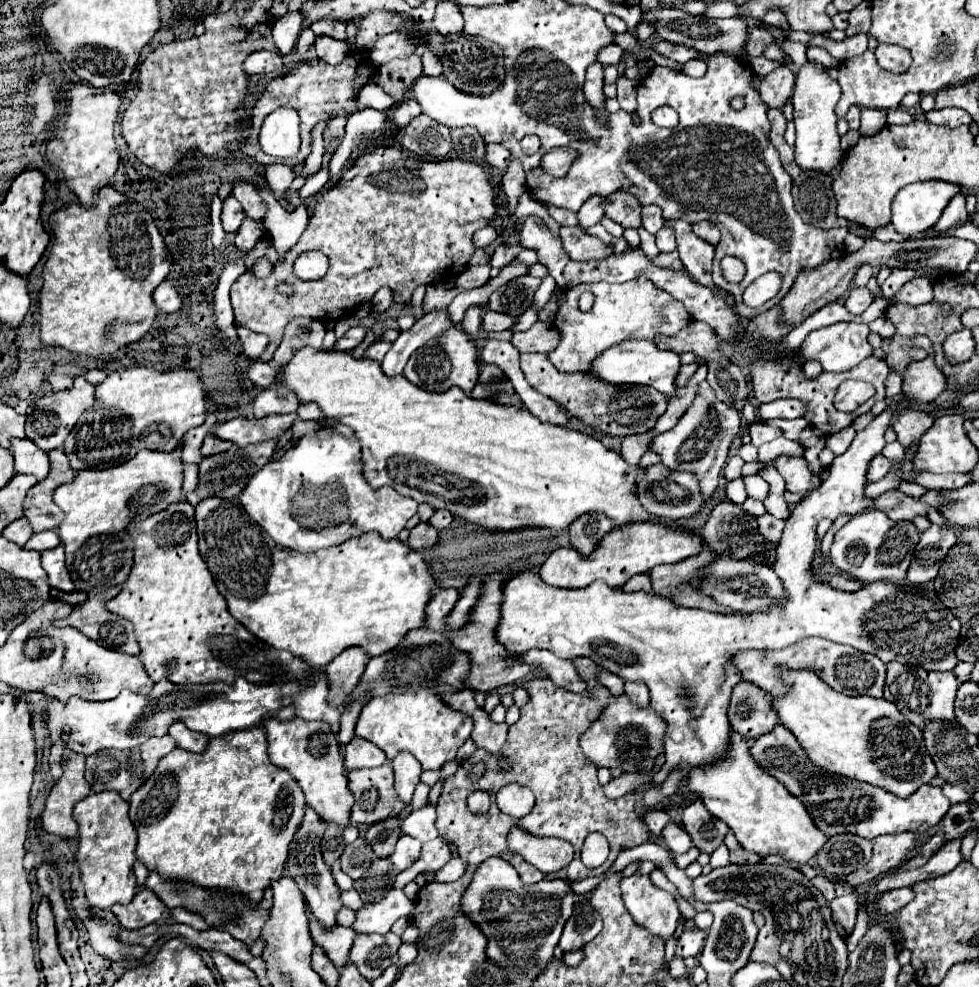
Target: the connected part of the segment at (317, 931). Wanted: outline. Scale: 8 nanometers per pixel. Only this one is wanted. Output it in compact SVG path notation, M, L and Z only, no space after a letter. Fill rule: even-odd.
M307 909L307 915L309 915L309 933L311 933L311 939L315 945L319 945L325 955L331 959L331 963L341 969L347 965L349 961L349 947L355 939L355 931L351 931L349 927L339 927L335 925L333 929L325 929Z

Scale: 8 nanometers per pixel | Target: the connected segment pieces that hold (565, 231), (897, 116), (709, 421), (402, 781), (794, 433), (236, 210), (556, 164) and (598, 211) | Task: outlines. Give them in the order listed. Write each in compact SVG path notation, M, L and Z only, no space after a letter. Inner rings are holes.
M561 227L559 235L563 239L563 247L565 247L567 255L573 257L573 261L603 259L603 257L609 257L609 253L611 253L607 243L603 243L601 239L597 239L593 235L583 233L583 229L579 229L579 227Z
M901 107L887 113L887 123L889 125L907 125L909 121L913 121L913 117L905 109L901 109Z
M701 381L691 407L683 413L683 417L673 429L653 437L653 441L649 443L649 451L657 453L661 457L661 463L671 471L691 471L701 485L703 499L709 501L717 489L721 469L727 463L729 447L733 437L739 433L739 427L739 411L733 405L725 405L723 401L719 401L711 385L707 381Z
M401 751L391 761L391 765L393 765L393 771L395 771L395 789L397 789L397 795L401 795L401 801L411 803L415 785L419 783L419 775L421 775L419 761L411 753Z
M799 417L799 419L795 419L795 421L785 421L785 419L769 419L765 421L767 425L775 425L775 427L779 427L781 431L783 431L783 437L787 437L787 439L791 441L800 441L801 431L809 425L803 417Z
M231 195L223 201L223 213L221 213L221 221L223 221L223 229L225 233L237 233L241 223L245 219L245 213L241 209L241 203Z
M555 147L551 149L545 157L543 157L543 169L547 173L551 173L553 177L561 177L565 175L565 171L573 165L571 161L575 159L575 153L571 149L565 147Z
M591 197L577 213L577 221L583 229L597 225L603 217L605 217L605 209L603 209L603 199L601 197Z

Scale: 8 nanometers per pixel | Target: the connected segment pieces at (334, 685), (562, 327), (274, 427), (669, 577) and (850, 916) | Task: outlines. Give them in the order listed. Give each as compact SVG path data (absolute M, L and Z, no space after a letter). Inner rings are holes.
M353 647L353 649L345 649L325 667L325 675L329 681L329 697L327 697L329 705L345 703L349 693L359 683L367 661L369 657L361 649Z
M647 277L631 279L621 285L611 283L593 283L577 285L567 291L563 305L557 311L555 325L561 331L561 343L547 357L559 371L589 371L589 361L597 353L609 349L623 339L653 339L655 335L673 335L687 327L691 321L687 309L669 293L655 287ZM583 291L595 295L595 305L589 313L581 313L577 301Z
M297 413L269 415L263 419L237 417L237 419L219 423L217 427L211 429L211 433L219 439L227 439L239 447L245 447L249 443L257 443L257 441L265 441L265 439L273 439L273 437L283 435L287 429L291 429L295 419L297 419Z
M703 549L697 557L691 557L689 561L677 563L677 565L661 565L653 569L651 581L653 581L653 591L657 595L669 597L677 605L683 607L699 607L705 611L719 611L719 613L731 613L731 609L721 609L721 605L713 603L713 599L703 597L699 591L695 591L691 585L687 585L687 577L697 573L697 569L705 567L713 557L709 549Z
M845 893L841 897L835 897L831 903L829 903L831 911L837 913L837 919L841 921L841 925L845 925L845 929L849 929L849 933L853 931L853 925L855 925L855 917L857 917L857 911L859 911L859 897L857 893Z

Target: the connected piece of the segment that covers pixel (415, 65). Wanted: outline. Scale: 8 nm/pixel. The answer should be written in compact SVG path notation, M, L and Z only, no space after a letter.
M411 55L409 59L393 59L381 65L373 77L373 81L383 87L397 103L409 99L409 87L417 77L423 75L423 65L419 55Z

